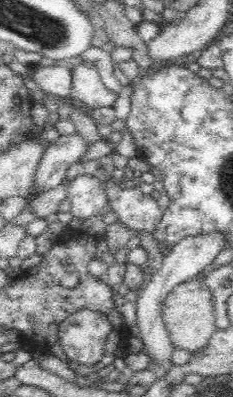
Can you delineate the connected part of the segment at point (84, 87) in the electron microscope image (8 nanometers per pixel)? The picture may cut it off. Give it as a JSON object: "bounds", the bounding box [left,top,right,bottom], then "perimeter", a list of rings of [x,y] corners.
{"bounds":[70,60,118,111],"perimeter":[[[80,60],[74,61],[72,68],[73,85],[70,98],[81,102],[88,111],[99,111],[101,107],[113,108],[118,93],[107,90],[95,66],[87,67]]]}

